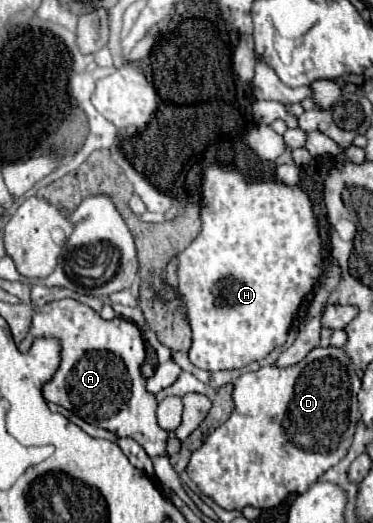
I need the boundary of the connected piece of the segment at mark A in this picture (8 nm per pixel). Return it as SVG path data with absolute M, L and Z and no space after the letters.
M62 299L34 309L30 331L18 345L19 351L28 352L38 337L56 337L64 345L62 365L44 387L44 399L62 405L90 425L134 439L150 457L166 455L168 433L156 423L158 401L146 391L146 379L140 371L146 357L144 339L132 321L122 317L104 321L94 309L74 299Z

